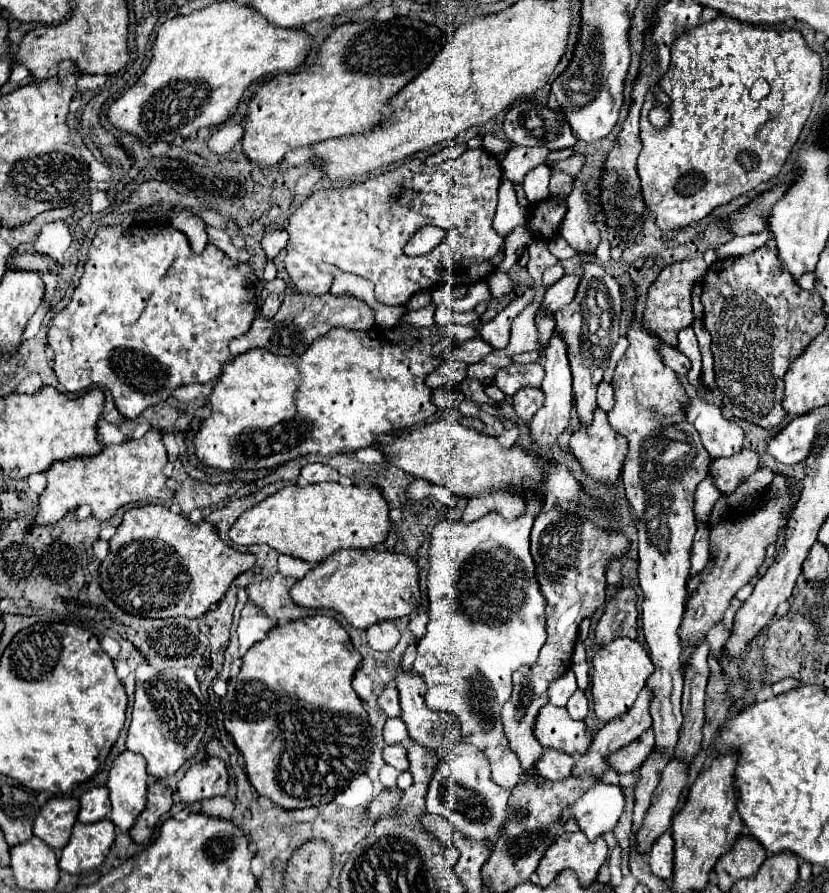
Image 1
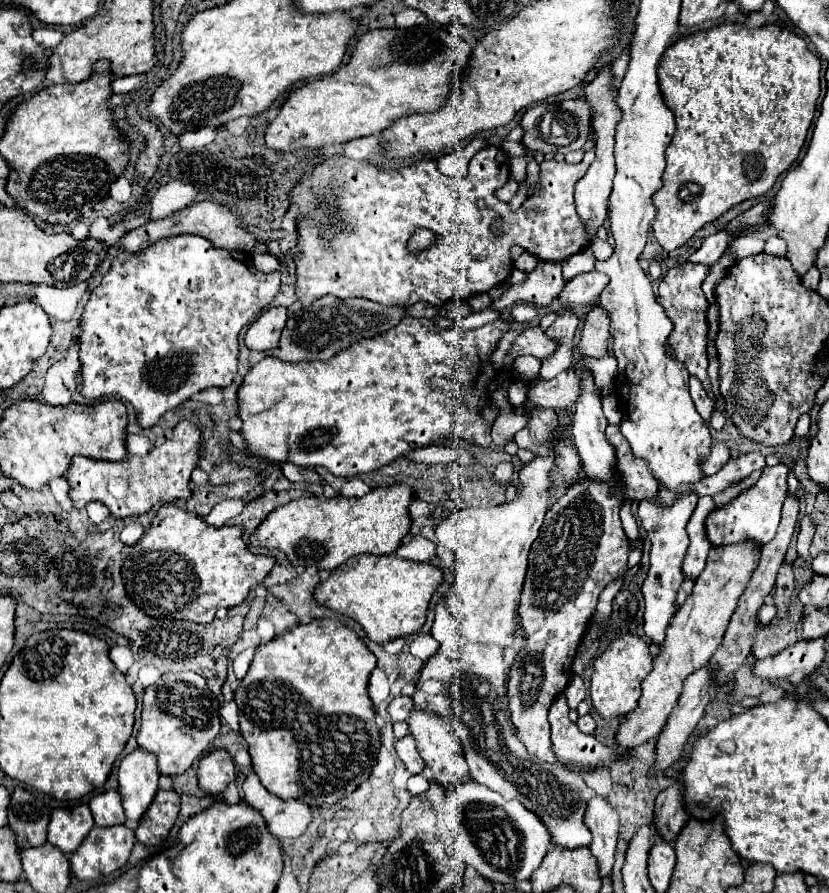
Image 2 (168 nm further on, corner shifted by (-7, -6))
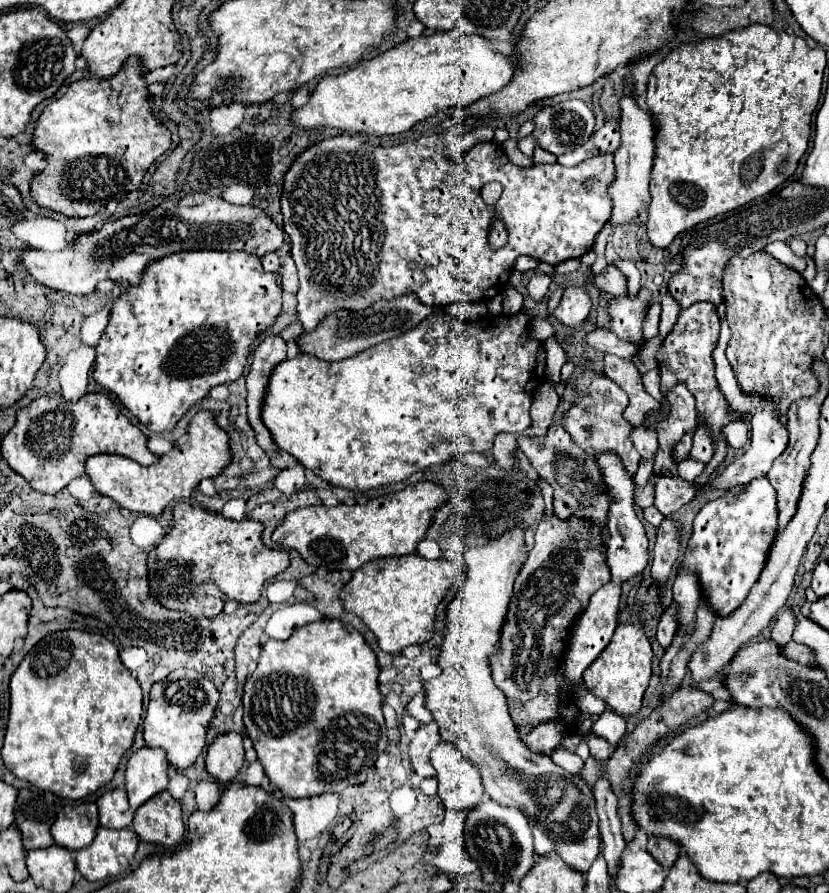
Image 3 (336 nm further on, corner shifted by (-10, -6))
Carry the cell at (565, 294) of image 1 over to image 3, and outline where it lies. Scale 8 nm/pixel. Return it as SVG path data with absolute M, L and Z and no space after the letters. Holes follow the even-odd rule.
M607 265L599 276L593 276L593 284L613 296L623 296L627 292L627 276L614 265Z

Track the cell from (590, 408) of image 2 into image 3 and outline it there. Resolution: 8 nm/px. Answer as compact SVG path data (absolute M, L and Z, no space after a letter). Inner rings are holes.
M601 454L597 456L597 464L603 472L609 496L611 496L611 510L609 510L609 522L607 522L607 530L609 530L609 542L607 542L607 566L611 568L611 582L613 578L633 578L637 574L641 574L649 562L649 554L647 554L647 536L645 536L645 528L639 522L639 518L633 512L633 478L625 472L619 456L615 454Z

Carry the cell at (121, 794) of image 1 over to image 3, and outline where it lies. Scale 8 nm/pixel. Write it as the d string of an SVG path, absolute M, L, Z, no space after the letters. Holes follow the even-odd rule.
M139 748L127 760L125 780L131 810L137 810L143 802L167 788L169 762L161 748Z

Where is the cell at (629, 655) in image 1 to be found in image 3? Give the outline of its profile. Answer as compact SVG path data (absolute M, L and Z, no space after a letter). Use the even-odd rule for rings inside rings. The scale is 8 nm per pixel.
M619 624L607 648L597 656L597 660L593 660L593 664L589 664L587 672L583 672L583 680L587 688L597 698L605 700L613 712L621 716L633 716L641 708L643 694L653 674L651 660L653 660L653 650L643 628L637 624Z

